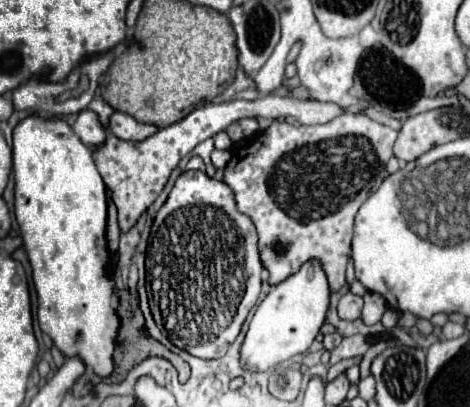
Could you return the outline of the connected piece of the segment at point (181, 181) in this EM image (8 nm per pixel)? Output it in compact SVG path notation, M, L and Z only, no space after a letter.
M186 170L178 176L166 204L158 210L148 238L146 274L150 278L150 310L168 340L198 358L220 358L236 340L248 312L254 308L262 286L262 260L254 222L238 212L234 192L226 182L208 178L202 170Z

